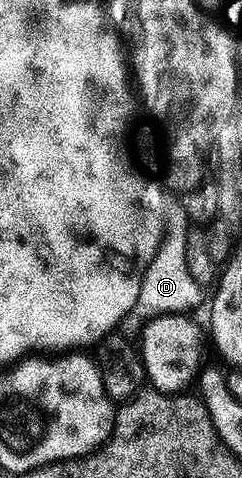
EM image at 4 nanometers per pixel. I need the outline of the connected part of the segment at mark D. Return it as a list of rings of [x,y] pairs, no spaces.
[[[161,188],[159,191],[160,212],[162,221],[162,240],[160,241],[155,255],[147,266],[144,266],[140,274],[137,301],[132,309],[132,318],[146,321],[165,315],[167,313],[184,314],[191,311],[203,299],[202,286],[198,285],[189,275],[186,265],[185,245],[186,235],[191,228],[187,209],[184,201],[172,190]]]

